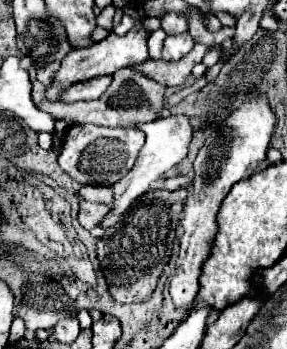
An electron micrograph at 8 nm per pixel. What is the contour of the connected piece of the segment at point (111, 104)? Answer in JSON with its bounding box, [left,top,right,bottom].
[38,68,164,126]

